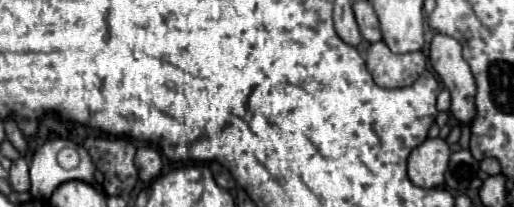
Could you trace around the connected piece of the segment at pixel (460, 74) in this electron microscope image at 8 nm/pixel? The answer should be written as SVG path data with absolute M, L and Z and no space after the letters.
M435 34L429 58L444 87L451 92L451 114L461 124L469 124L477 114L477 86L469 64L461 56L461 44L455 38Z

